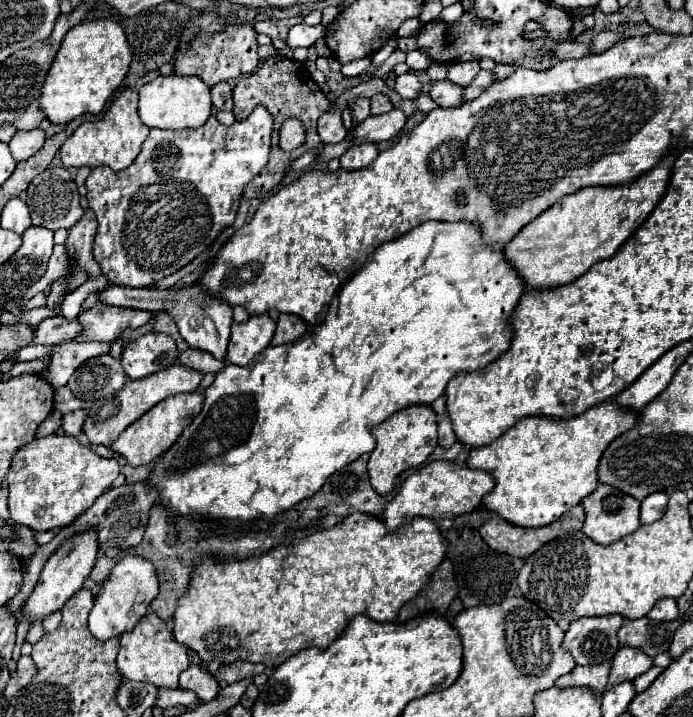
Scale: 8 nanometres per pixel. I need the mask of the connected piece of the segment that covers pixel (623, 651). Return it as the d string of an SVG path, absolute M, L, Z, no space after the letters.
M629 646L619 648L619 652L613 658L613 668L609 674L607 688L625 680L635 680L639 674L647 672L651 666L653 666L653 658L649 658L639 648L629 648Z

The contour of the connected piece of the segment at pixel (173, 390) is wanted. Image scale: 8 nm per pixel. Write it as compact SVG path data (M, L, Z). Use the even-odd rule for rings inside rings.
M171 366L171 368L165 368L165 370L155 372L151 376L145 376L141 380L127 380L119 392L107 396L105 400L95 402L87 410L87 418L83 424L83 434L85 434L87 442L91 446L101 444L101 446L109 448L129 424L133 424L139 416L143 416L147 410L151 410L157 402L161 402L163 398L169 398L173 394L195 392L201 378L203 378L201 372L191 372L191 368L183 368L183 366Z

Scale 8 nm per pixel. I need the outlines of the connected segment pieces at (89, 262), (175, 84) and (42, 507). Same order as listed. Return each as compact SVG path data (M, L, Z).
M85 210L83 218L69 230L69 240L65 244L69 258L83 266L89 272L89 278L97 278L101 276L99 266L95 264L95 258L91 256L91 248L93 248L93 236L95 236L95 214L91 210Z
M157 76L153 82L145 84L139 90L139 116L141 122L149 128L163 130L183 130L183 128L199 128L207 122L211 114L211 94L209 88L193 76Z
M45 436L35 438L33 442L21 446L11 462L11 468L7 472L9 478L9 512L11 518L23 526L29 526L31 530L53 530L69 526L83 510L91 508L95 500L111 488L113 480L119 476L119 464L113 458L101 458L97 456L89 446L81 446L77 438L69 436Z

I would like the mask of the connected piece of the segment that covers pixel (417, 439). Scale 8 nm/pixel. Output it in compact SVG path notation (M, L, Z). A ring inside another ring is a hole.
M429 406L403 408L375 428L375 438L377 446L371 452L367 472L375 492L379 496L387 496L393 490L399 474L403 474L409 468L421 466L437 448L437 416Z

